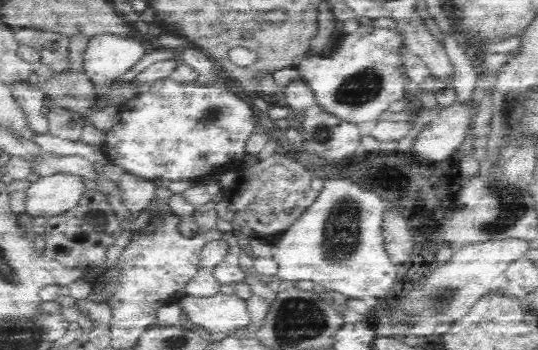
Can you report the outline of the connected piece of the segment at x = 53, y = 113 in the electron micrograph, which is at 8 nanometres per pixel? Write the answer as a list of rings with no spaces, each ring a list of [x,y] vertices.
[[[44,93],[44,105],[47,108],[46,117],[51,135],[70,141],[81,138],[85,128],[83,111],[75,111],[57,105],[49,93]]]

